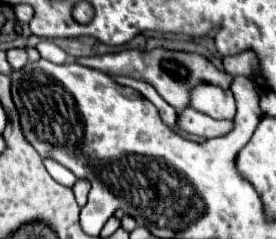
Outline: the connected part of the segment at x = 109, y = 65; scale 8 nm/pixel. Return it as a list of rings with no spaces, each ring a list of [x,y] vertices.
[[[153,49],[153,51],[121,51],[121,53],[109,53],[103,57],[87,57],[87,59],[77,59],[79,63],[99,69],[107,75],[125,75],[133,79],[143,79],[149,81],[157,93],[177,111],[183,109],[183,101],[189,101],[189,91],[201,83],[217,85],[223,89],[229,89],[233,83],[233,75],[215,69],[211,61],[197,53],[177,53],[177,51],[165,51],[165,49]]]

